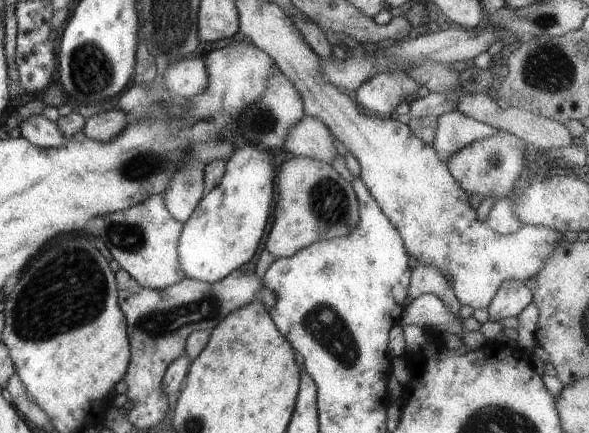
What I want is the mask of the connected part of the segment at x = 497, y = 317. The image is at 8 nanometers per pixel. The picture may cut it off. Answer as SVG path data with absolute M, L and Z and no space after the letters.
M506 280L488 305L489 320L500 322L506 317L516 317L530 303L533 291L516 280Z

